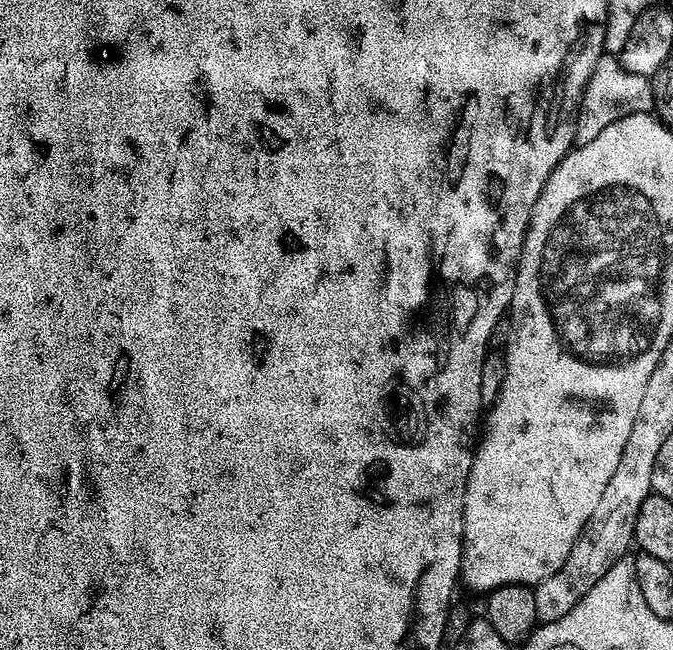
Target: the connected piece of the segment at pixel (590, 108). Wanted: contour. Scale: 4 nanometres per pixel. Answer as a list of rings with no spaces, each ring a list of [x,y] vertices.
[[[605,54],[594,66],[592,77],[584,87],[584,97],[580,100],[580,114],[576,117],[576,139],[580,142],[594,142],[606,126],[627,116],[651,113],[652,81],[647,76],[630,74],[615,55]]]

